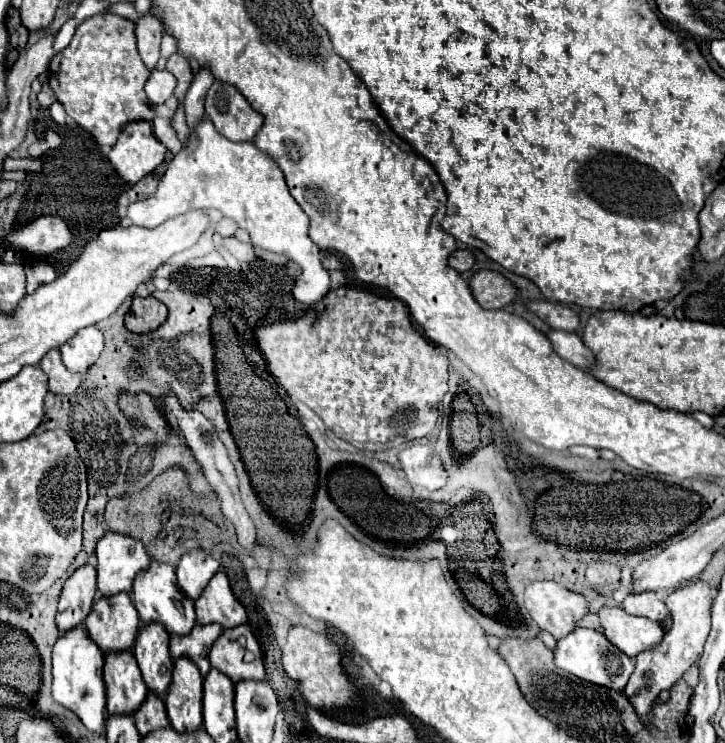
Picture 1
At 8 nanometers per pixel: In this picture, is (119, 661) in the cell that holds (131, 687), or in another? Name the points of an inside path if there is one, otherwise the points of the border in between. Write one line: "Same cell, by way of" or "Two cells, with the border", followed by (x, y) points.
Same cell, by way of (127, 681), (118, 679)

